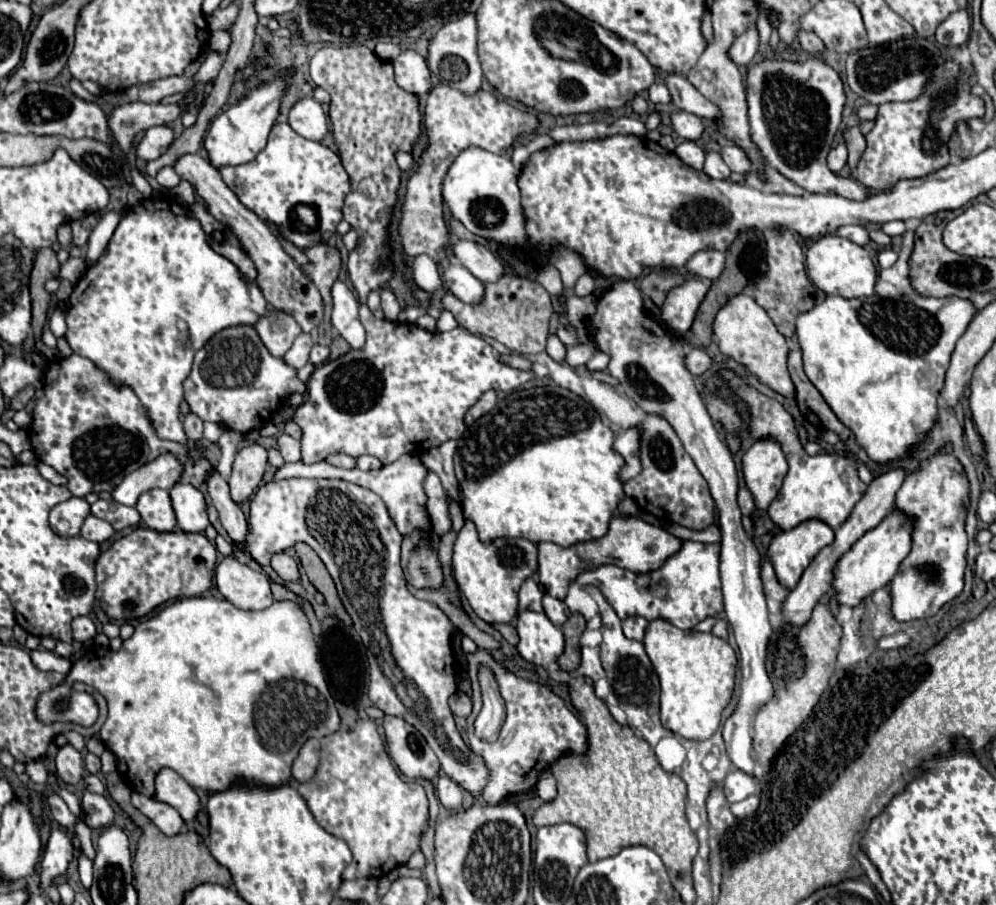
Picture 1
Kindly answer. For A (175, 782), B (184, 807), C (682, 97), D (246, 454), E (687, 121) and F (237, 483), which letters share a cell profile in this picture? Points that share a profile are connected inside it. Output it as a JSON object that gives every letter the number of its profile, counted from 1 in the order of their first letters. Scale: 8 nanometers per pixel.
{"A":1,"B":1,"C":2,"D":3,"E":4,"F":3}

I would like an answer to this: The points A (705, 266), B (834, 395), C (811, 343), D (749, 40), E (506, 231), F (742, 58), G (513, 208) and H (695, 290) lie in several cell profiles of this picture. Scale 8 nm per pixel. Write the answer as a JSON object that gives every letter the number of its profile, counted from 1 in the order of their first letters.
{"A":1,"B":2,"C":2,"D":3,"E":4,"F":3,"G":4,"H":5}

